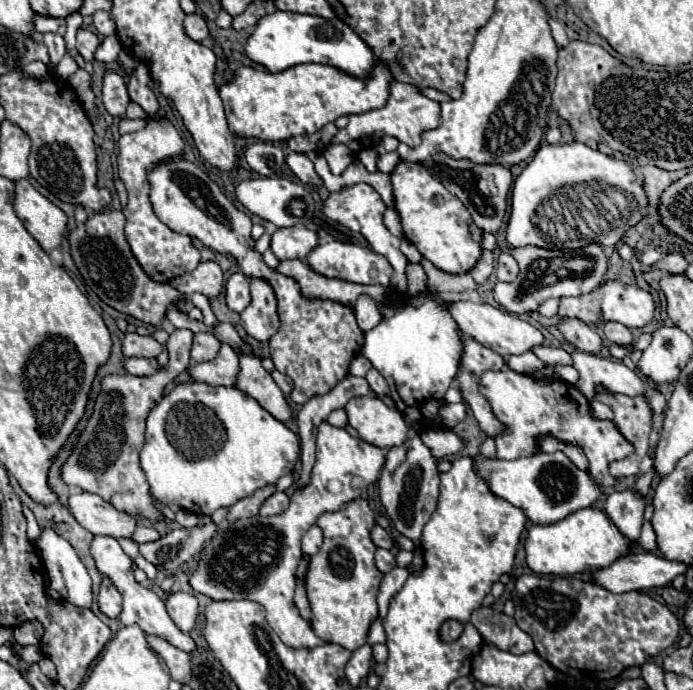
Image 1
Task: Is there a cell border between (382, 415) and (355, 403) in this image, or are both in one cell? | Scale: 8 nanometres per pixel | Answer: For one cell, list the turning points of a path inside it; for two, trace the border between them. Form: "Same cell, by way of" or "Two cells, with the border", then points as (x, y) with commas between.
Same cell, by way of (371, 405)

